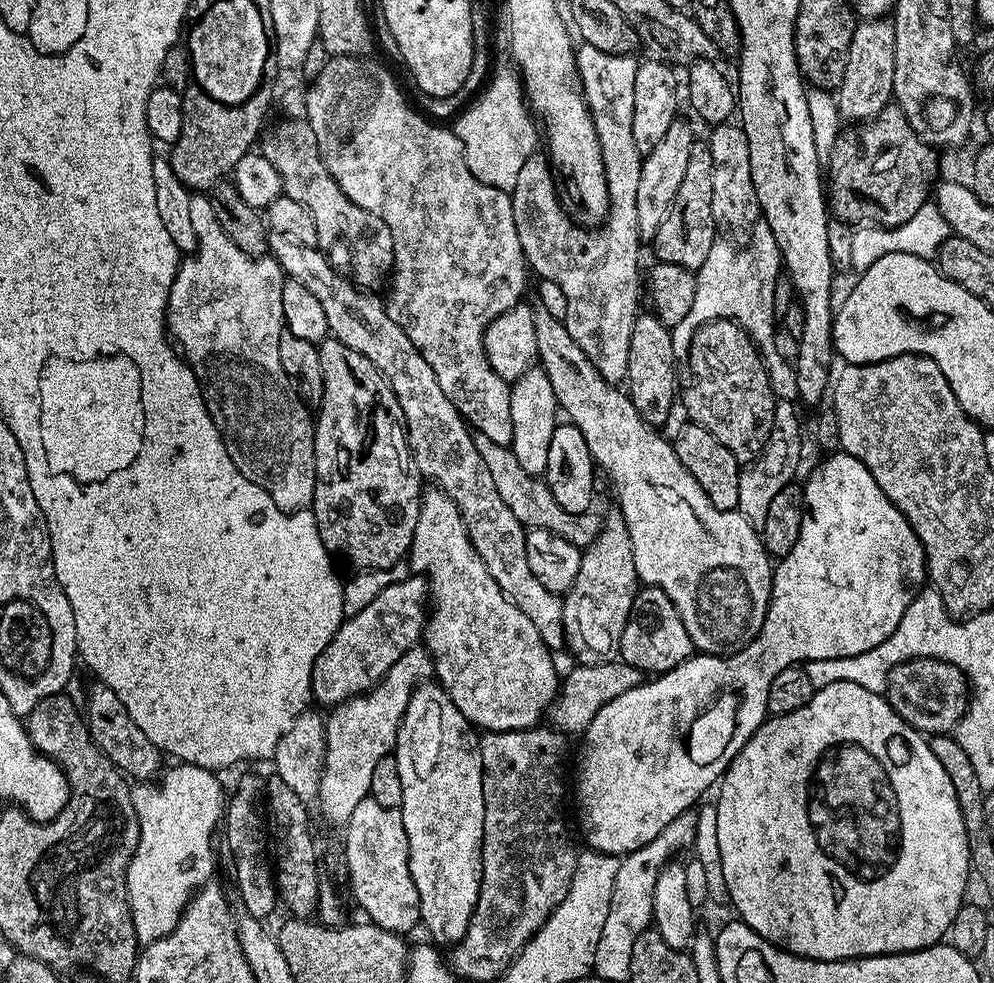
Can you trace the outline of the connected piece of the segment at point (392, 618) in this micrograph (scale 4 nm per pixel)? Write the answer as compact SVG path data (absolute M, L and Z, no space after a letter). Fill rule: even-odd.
M419 574L409 575L408 580L400 584L387 586L378 598L364 610L347 617L343 624L330 640L330 644L322 650L317 661L312 667L312 699L318 705L328 704L335 706L341 704L343 700L350 700L354 696L363 696L370 691L374 685L378 684L390 668L402 658L412 648L421 643L420 635L426 632L426 608L429 603L430 593L428 590L428 581Z

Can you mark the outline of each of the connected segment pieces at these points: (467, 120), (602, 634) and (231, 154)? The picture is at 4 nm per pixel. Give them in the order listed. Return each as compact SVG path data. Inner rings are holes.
M509 70L494 76L461 111L465 112L454 123L454 131L464 147L470 174L474 174L478 182L486 182L486 186L494 186L510 194L514 190L514 182L518 182L518 170L522 170L522 166L526 166L528 159L537 151L538 124L526 103L519 75Z
M580 557L578 575L574 578L574 582L568 588L567 592L563 595L563 630L564 637L569 649L572 648L576 654L576 662L581 665L586 664L598 664L604 662L610 662L617 659L620 650L622 631L624 631L626 622L629 620L630 607L634 604L634 598L640 589L640 579L637 574L637 570L634 569L634 560L585 560Z
M202 80L189 83L182 93L181 110L184 117L182 118L182 128L180 137L171 145L170 159L172 161L172 176L180 184L185 184L191 191L196 194L211 193L215 184L221 183L238 166L239 159L247 151L253 150L265 127L264 115L270 111L270 105L264 100L258 100L254 96L244 96L242 100L220 100L208 88L202 84Z

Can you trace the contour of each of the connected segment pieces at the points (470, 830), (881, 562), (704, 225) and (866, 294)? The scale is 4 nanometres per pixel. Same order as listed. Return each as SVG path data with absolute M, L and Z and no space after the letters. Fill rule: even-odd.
M421 682L412 691L410 702L406 706L406 714L400 723L398 738L394 755L398 762L398 774L402 778L402 802L399 810L402 814L402 826L406 826L406 838L410 846L410 874L414 878L414 886L418 886L418 902L420 903L420 924L425 928L431 939L437 945L449 944L455 946L463 940L466 930L470 926L470 918L476 909L478 894L480 893L480 883L482 882L482 842L484 841L484 791L482 790L482 754L480 753L480 736L477 729L454 706L452 697L448 695L443 687L440 688L433 682Z
M835 452L827 455L822 461L810 474L807 482L803 483L803 492L804 492L804 512L803 512L803 520L801 521L801 528L799 530L799 536L788 555L783 557L773 569L772 575L772 594L771 600L768 603L767 614L766 618L763 620L762 630L759 631L759 634L755 636L754 639L751 640L750 643L747 644L742 650L738 650L737 652L733 652L731 656L710 656L707 654L693 654L690 659L686 662L682 662L678 666L674 666L670 669L669 672L661 672L655 678L648 678L643 681L638 687L634 689L627 690L624 694L618 696L618 698L614 698L612 702L608 702L606 706L602 706L600 710L598 710L598 714L594 715L594 720L590 722L589 726L585 731L582 733L582 739L584 739L584 753L579 754L578 761L583 765L583 773L578 774L574 778L574 796L576 792L576 796L580 799L580 812L584 815L584 824L588 827L588 844L587 847L591 849L593 852L604 852L608 856L618 856L618 857L625 857L629 852L634 852L638 850L640 847L646 846L647 843L650 843L657 838L658 834L661 834L662 830L666 828L666 826L670 826L670 822L674 822L674 818L678 818L678 814L682 814L683 812L695 809L697 806L696 803L700 800L700 795L703 794L704 791L707 790L708 787L715 785L717 781L723 777L724 772L730 766L730 762L736 757L737 754L740 753L742 750L742 746L746 746L746 742L756 733L759 729L761 724L764 723L766 719L766 694L770 694L770 682L774 682L774 678L778 674L782 674L782 670L786 670L787 668L791 668L793 666L800 666L803 665L810 660L826 660L826 659L838 659L844 657L854 656L856 654L862 654L862 652L866 652L874 646L878 646L878 644L882 644L888 637L890 637L894 630L898 629L898 624L900 624L900 620L902 620L902 616L904 616L906 610L909 607L909 604L914 602L915 596L919 594L920 590L925 587L926 584L926 565L924 563L924 551L922 550L922 546L920 545L920 540L914 534L914 530L912 528L912 524L909 523L908 519L901 514L896 506L888 498L886 498L886 494L882 493L882 488L878 486L877 482L874 480L874 476L870 474L870 470L868 470L864 463L861 462L860 459L854 458L852 455L845 453L845 452Z
M696 140L691 146L688 166L678 192L652 241L657 261L684 267L691 272L696 272L704 264L716 241L714 234L718 232L718 225L713 218L712 169L713 158L707 141Z
M910 253L886 254L858 279L841 306L839 303L832 323L835 353L845 363L876 364L906 353L918 355L924 342L958 342L958 330L970 330L970 292L941 275L929 259Z

